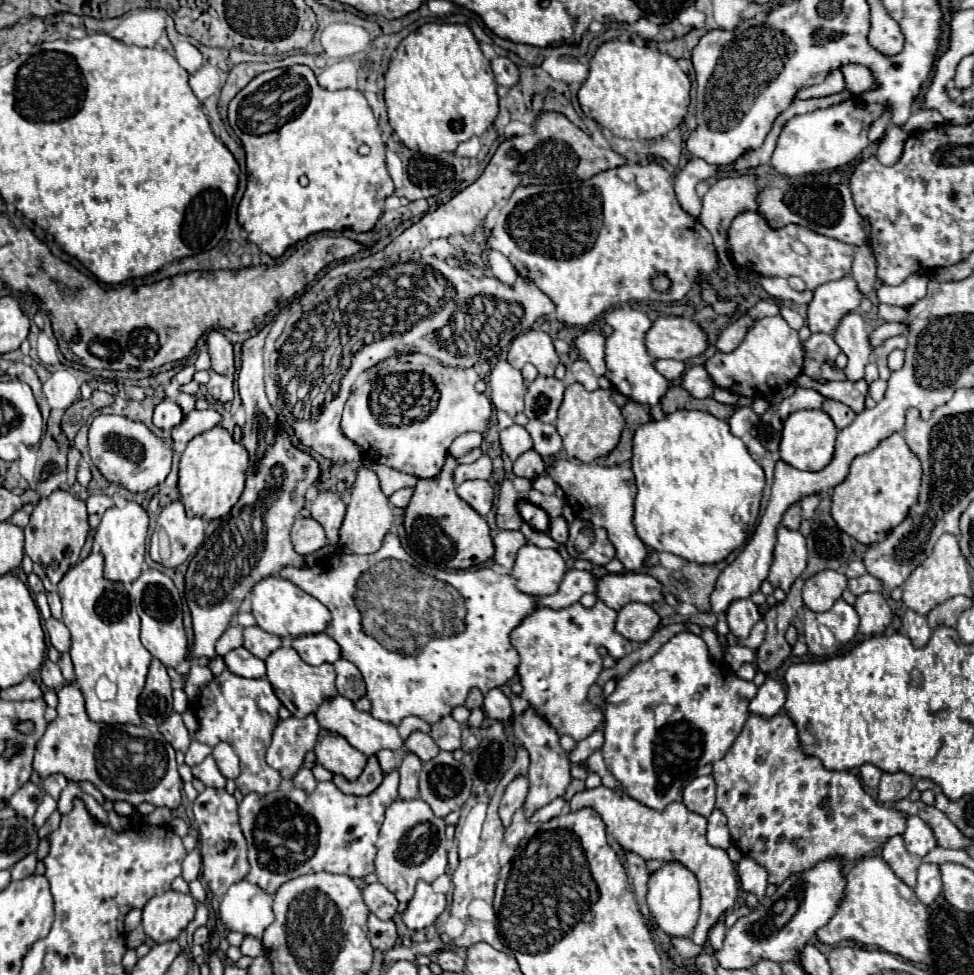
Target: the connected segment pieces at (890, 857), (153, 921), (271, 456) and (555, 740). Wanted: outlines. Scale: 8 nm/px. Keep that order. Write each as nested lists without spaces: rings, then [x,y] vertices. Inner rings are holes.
[[[893,836],[885,842],[883,852],[881,852],[883,860],[891,866],[891,870],[911,888],[915,888],[917,882],[917,858],[911,856],[905,850],[903,838],[901,836]]]
[[[167,890],[161,896],[153,896],[143,908],[143,930],[157,944],[177,940],[195,918],[195,910],[197,902],[191,894]]]
[[[269,326],[245,340],[241,350],[237,386],[247,412],[241,444],[249,452],[245,490],[231,512],[221,518],[217,530],[197,550],[185,574],[185,600],[193,616],[195,656],[215,656],[215,642],[239,612],[241,600],[259,580],[277,574],[283,566],[311,566],[317,562],[317,558],[305,558],[293,550],[289,530],[295,522],[295,514],[305,506],[305,492],[311,486],[319,486],[321,468],[313,456],[291,444],[285,430],[277,430],[277,414],[271,408],[263,386],[263,344],[267,332]]]
[[[529,708],[529,710],[523,712],[523,716],[515,716],[513,730],[515,730],[515,736],[523,742],[525,750],[529,752],[529,758],[531,758],[531,766],[529,766],[529,794],[527,794],[525,804],[523,804],[523,810],[527,812],[527,818],[531,818],[541,806],[545,806],[551,800],[555,800],[557,796],[565,794],[565,788],[571,782],[571,774],[569,774],[571,762],[565,756],[567,752],[559,744],[559,734],[555,732],[555,728],[551,728],[547,724],[547,720],[543,720],[535,710]]]

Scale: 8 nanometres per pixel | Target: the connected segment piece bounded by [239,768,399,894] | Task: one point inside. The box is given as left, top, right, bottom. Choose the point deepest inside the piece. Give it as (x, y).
(339, 831)

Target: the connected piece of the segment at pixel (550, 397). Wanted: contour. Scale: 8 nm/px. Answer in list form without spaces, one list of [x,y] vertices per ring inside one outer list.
[[[539,376],[529,384],[525,394],[525,416],[541,422],[555,422],[559,404],[563,400],[565,384],[557,378]]]

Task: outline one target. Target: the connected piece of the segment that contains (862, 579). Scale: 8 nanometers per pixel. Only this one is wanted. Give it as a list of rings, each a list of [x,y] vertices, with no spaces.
[[[863,574],[863,576],[859,576],[859,578],[851,578],[849,580],[849,590],[855,594],[855,596],[859,596],[859,594],[863,594],[863,592],[881,592],[883,590],[883,584],[879,584],[879,580],[875,580],[875,576],[871,576],[871,574]]]

